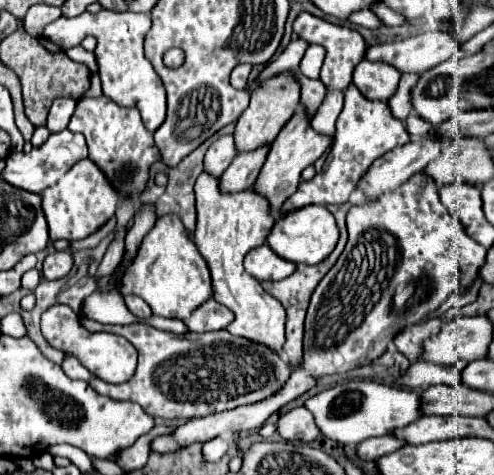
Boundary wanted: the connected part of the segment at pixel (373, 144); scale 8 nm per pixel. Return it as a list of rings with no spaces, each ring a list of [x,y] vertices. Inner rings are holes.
[[[351,85],[345,91],[345,107],[337,119],[337,131],[335,131],[335,145],[331,147],[331,153],[327,155],[325,167],[321,173],[317,173],[313,179],[302,181],[295,193],[289,197],[289,201],[281,207],[281,217],[285,217],[291,211],[297,211],[305,205],[343,205],[349,201],[349,195],[357,189],[357,183],[367,173],[369,165],[391,151],[397,145],[405,145],[409,141],[409,133],[405,131],[405,123],[397,121],[389,113],[389,105],[379,101],[367,101],[361,97],[361,91]]]

